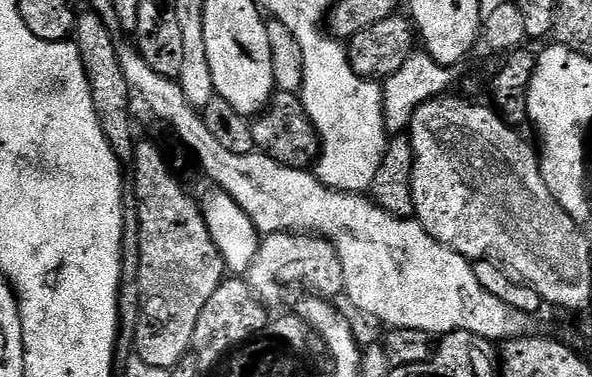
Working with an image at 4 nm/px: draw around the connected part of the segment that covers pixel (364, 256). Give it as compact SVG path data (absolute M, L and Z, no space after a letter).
M134 46L119 47L121 73L125 73L125 81L132 92L160 119L175 130L175 135L199 158L203 171L212 179L216 188L233 197L252 219L253 225L260 233L290 231L292 233L318 233L335 247L337 257L343 266L343 286L345 299L348 299L359 311L372 315L375 319L387 323L388 328L421 329L432 337L442 337L450 331L468 331L483 339L506 341L530 335L536 330L535 319L529 313L513 309L501 301L501 297L493 297L493 293L485 291L477 281L472 260L458 255L453 249L441 245L433 236L412 217L401 219L381 209L366 194L354 191L336 191L324 186L315 173L307 169L287 167L283 163L273 161L262 153L242 155L233 153L209 133L200 112L189 105L185 93L181 93L181 85L169 77L161 77L161 73L153 73L147 62L140 57Z

